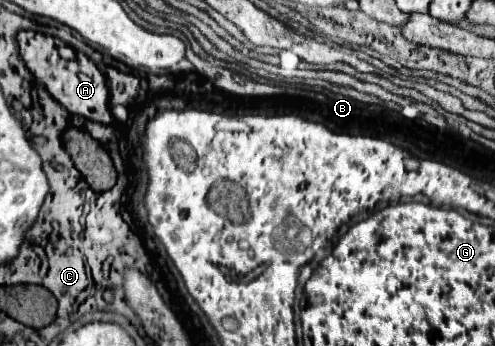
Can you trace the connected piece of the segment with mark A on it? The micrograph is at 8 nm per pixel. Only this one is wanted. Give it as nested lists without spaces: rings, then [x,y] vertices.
[[[22,30],[16,36],[18,40],[18,52],[26,64],[26,68],[34,74],[36,80],[40,80],[50,96],[58,100],[68,112],[80,114],[88,120],[96,122],[110,122],[110,110],[108,110],[108,86],[102,72],[96,68],[96,64],[82,52],[76,52],[74,60],[62,60],[58,54],[58,48],[64,46],[62,40],[56,40],[52,36]]]

